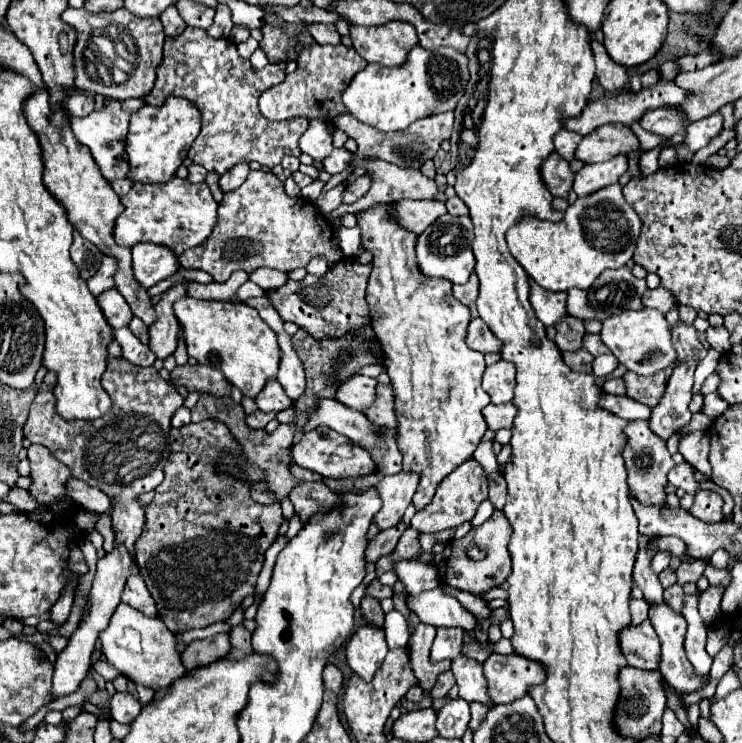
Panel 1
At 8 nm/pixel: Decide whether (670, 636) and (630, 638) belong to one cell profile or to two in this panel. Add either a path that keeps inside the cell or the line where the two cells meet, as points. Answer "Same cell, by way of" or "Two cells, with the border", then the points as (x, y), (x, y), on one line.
Two cells, with the border (648, 620), (651, 622), (651, 625), (653, 626), (655, 633), (657, 633), (657, 635), (659, 636), (661, 644), (661, 658), (660, 667), (658, 671)

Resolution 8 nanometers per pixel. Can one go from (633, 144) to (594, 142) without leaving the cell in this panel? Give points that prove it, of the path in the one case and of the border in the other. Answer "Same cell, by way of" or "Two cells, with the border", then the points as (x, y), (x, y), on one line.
Same cell, by way of (595, 143)

